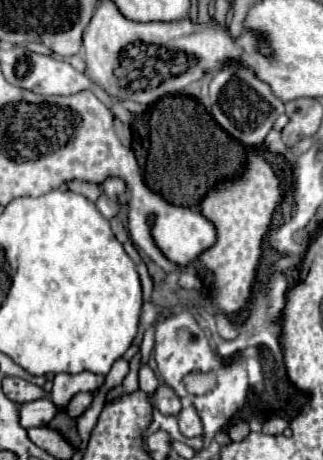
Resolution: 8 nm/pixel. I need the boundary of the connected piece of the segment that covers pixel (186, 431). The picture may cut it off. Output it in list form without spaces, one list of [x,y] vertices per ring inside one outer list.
[[[193,405],[185,407],[179,411],[177,415],[177,421],[179,421],[179,429],[185,437],[197,437],[197,435],[203,435],[203,425],[201,425],[201,419],[195,411]]]

